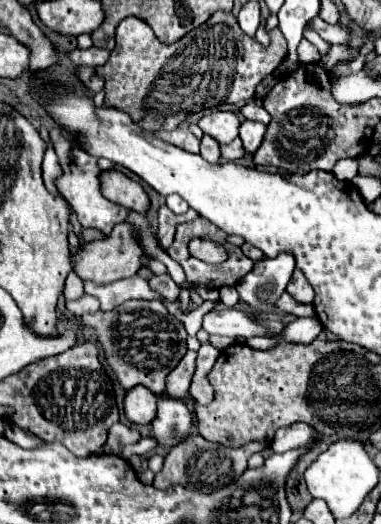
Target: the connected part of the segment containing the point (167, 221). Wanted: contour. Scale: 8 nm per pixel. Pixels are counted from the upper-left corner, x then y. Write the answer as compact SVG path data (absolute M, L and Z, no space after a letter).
M162 206L158 210L158 242L160 242L160 248L168 250L168 246L174 240L176 226L182 224L182 222L192 222L196 216L198 214L194 210L188 210L186 214L176 216L168 206Z

